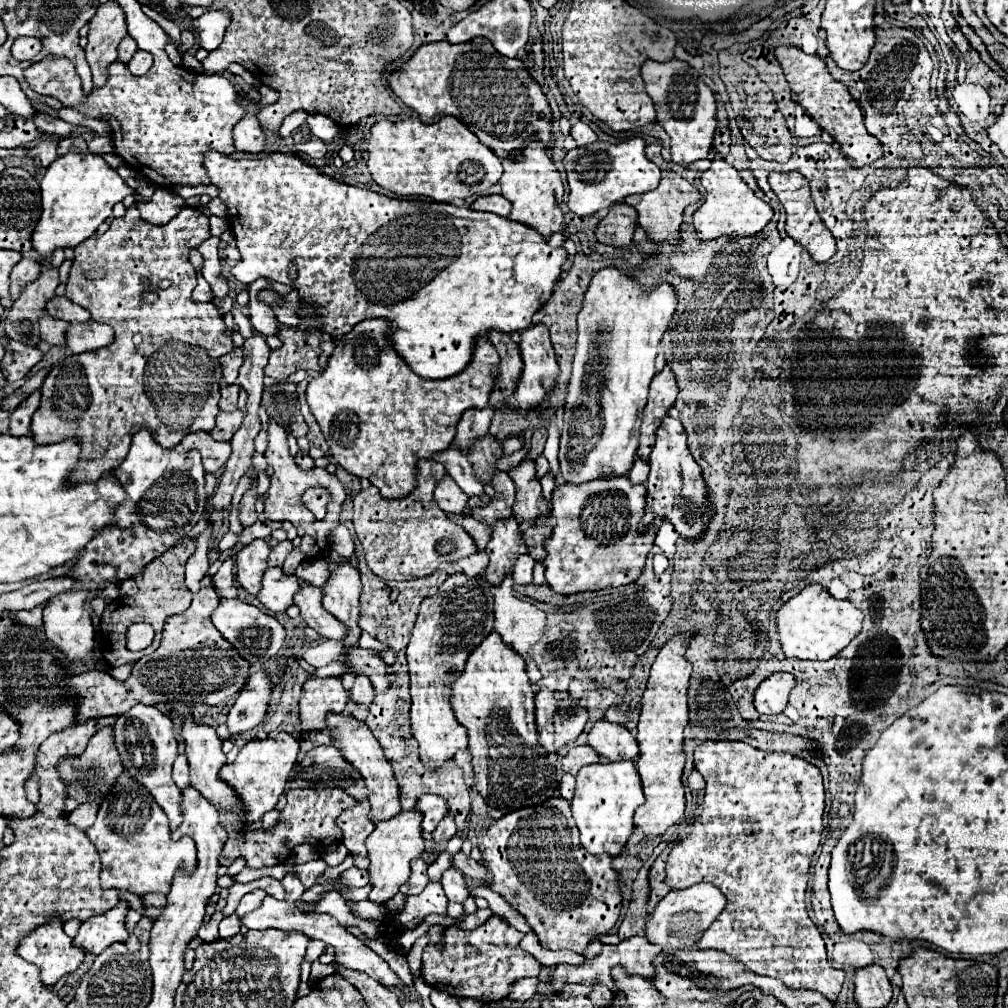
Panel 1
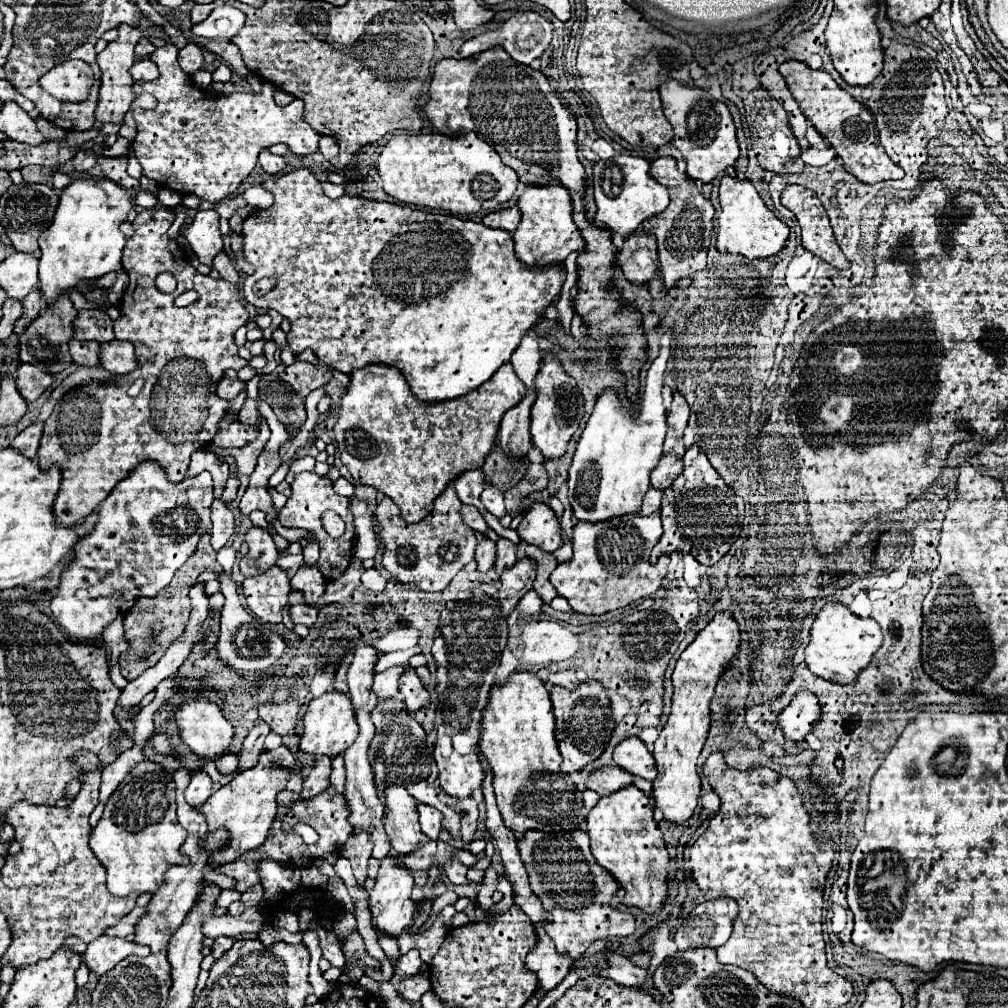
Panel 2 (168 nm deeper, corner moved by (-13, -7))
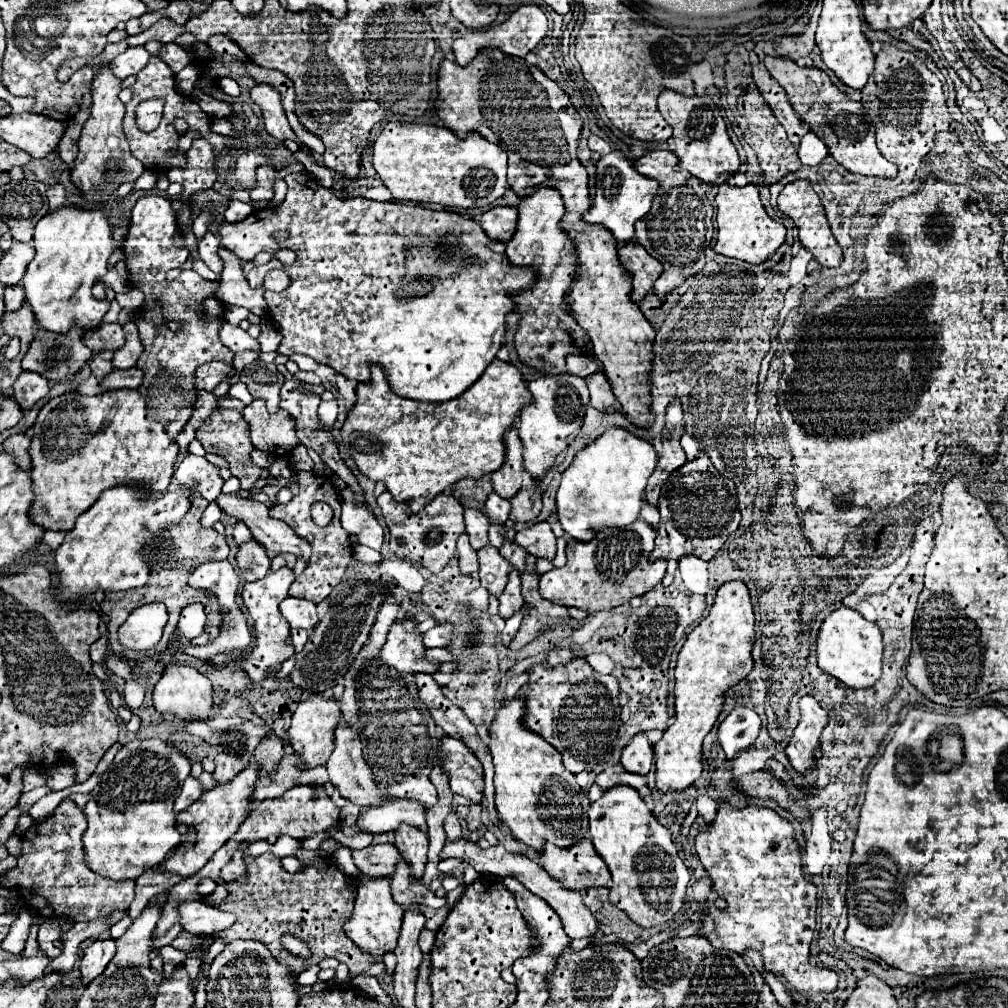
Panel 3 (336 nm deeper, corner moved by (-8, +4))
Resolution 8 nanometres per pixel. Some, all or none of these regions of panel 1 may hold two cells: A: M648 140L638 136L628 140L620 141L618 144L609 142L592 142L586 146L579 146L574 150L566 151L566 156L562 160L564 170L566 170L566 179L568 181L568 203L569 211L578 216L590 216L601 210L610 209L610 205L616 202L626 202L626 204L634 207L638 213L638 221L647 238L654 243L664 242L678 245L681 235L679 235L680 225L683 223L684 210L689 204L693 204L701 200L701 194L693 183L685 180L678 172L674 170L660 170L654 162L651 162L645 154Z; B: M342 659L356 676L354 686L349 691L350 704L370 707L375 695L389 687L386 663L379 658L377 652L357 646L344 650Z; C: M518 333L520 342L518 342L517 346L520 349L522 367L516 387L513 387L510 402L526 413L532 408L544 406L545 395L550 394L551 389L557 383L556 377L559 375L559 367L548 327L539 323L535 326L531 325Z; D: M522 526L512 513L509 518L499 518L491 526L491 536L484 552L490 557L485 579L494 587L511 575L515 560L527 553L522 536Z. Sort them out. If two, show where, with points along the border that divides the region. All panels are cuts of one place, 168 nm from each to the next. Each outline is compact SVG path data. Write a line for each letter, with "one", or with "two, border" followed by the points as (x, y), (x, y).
A: two, border (661, 171), (659, 181), (653, 189), (641, 193), (632, 193), (622, 200)
B: two, border (356, 676), (364, 674), (376, 693)
C: one
D: one

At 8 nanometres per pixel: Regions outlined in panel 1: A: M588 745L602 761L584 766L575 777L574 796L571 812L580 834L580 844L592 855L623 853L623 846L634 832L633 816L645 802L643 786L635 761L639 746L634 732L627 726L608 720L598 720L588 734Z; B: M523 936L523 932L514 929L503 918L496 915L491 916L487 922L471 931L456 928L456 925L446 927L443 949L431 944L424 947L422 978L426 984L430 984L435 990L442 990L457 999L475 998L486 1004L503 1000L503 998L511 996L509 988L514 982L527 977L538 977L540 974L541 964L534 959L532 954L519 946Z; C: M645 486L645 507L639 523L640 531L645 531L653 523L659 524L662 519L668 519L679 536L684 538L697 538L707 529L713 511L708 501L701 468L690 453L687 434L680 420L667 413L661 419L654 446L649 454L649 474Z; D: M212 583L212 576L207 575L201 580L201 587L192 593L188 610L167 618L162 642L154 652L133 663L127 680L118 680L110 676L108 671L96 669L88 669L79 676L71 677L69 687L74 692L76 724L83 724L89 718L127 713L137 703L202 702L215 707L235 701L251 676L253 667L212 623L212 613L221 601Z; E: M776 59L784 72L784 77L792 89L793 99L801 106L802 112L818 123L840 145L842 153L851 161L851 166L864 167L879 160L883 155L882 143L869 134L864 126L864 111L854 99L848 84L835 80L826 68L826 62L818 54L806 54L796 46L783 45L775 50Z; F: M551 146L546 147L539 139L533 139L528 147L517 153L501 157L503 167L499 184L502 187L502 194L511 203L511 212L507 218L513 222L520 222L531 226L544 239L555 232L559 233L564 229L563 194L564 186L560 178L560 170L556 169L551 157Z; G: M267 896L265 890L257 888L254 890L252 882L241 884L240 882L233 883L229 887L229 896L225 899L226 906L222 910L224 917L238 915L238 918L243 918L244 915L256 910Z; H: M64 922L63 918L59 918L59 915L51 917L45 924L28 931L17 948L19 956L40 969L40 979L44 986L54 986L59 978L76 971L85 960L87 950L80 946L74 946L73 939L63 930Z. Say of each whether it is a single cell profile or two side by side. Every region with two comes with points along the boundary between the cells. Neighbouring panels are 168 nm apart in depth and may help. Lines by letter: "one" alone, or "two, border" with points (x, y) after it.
A: two, border (602, 761), (620, 759), (632, 759), (634, 761)
B: one
C: one
D: one
E: one
F: one
G: two, border (254, 890), (248, 891), (239, 900), (234, 911), (235, 914)
H: one

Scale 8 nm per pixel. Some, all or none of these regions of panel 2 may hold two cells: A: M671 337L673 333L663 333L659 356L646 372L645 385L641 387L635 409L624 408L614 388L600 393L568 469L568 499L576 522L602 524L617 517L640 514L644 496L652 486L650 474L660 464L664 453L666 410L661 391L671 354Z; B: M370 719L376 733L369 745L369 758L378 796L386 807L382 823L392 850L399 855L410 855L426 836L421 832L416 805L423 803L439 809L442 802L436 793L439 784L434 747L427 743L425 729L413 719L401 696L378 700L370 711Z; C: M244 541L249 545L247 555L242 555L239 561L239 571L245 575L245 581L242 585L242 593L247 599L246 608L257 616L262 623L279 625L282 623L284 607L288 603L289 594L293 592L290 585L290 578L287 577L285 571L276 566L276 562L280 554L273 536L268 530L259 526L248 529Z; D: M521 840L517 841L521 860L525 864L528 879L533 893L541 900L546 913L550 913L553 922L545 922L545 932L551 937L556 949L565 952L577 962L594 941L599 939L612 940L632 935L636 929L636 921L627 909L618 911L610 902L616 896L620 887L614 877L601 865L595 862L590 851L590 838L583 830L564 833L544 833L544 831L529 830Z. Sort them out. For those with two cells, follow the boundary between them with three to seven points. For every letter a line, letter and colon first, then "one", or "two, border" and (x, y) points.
A: one
B: two, border (381, 796), (382, 791), (389, 784), (398, 784), (418, 802)
C: two, border (275, 566), (273, 565), (259, 575), (245, 578)
D: one

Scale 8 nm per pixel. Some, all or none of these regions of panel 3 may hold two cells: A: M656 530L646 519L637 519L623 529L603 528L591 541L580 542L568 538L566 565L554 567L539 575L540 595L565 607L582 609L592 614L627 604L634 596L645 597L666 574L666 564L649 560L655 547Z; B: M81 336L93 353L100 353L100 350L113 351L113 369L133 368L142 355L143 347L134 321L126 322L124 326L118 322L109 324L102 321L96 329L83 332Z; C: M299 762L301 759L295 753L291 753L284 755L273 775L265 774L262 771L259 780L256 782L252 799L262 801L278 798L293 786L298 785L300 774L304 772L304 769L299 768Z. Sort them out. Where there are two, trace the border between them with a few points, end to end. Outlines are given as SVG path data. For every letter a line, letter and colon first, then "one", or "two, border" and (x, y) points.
A: one
B: two, border (122, 326), (123, 344), (118, 349), (112, 350)
C: one

